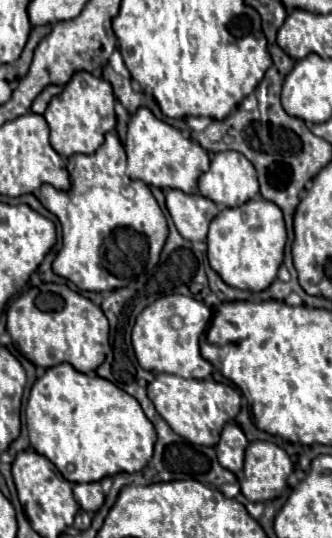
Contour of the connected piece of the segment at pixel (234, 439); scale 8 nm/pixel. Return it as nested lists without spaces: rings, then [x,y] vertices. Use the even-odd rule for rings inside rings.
[[[234,421],[226,423],[222,429],[222,437],[216,445],[220,465],[226,467],[228,471],[232,471],[234,475],[240,475],[246,445],[248,445],[248,439],[244,437],[242,429]]]

